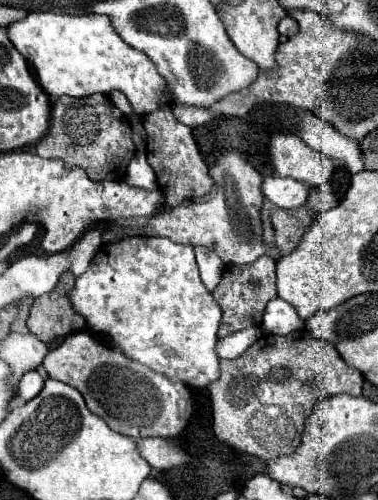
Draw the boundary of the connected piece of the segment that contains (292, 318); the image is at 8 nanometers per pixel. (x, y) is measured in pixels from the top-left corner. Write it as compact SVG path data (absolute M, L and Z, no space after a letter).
M275 297L267 303L265 315L263 315L263 329L271 335L287 335L293 331L299 331L303 327L303 319L295 313L295 309L283 301L281 297Z

